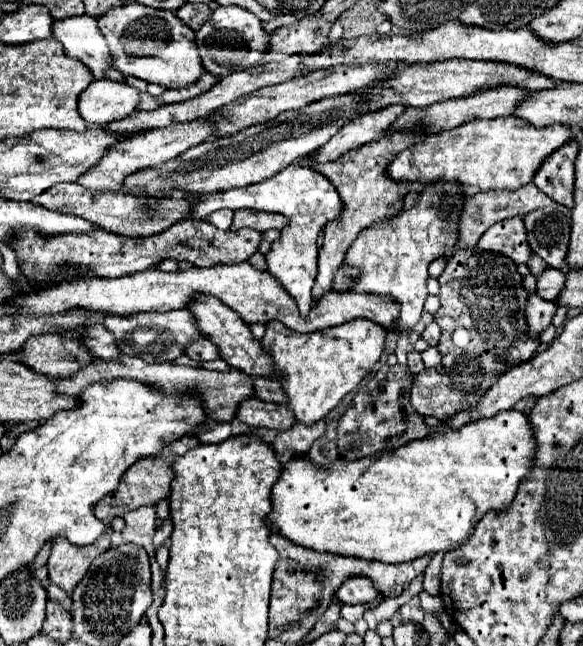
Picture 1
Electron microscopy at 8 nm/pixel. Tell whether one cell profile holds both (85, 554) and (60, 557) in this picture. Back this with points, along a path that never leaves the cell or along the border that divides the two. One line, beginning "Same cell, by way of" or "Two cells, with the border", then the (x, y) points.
Same cell, by way of (73, 560)

